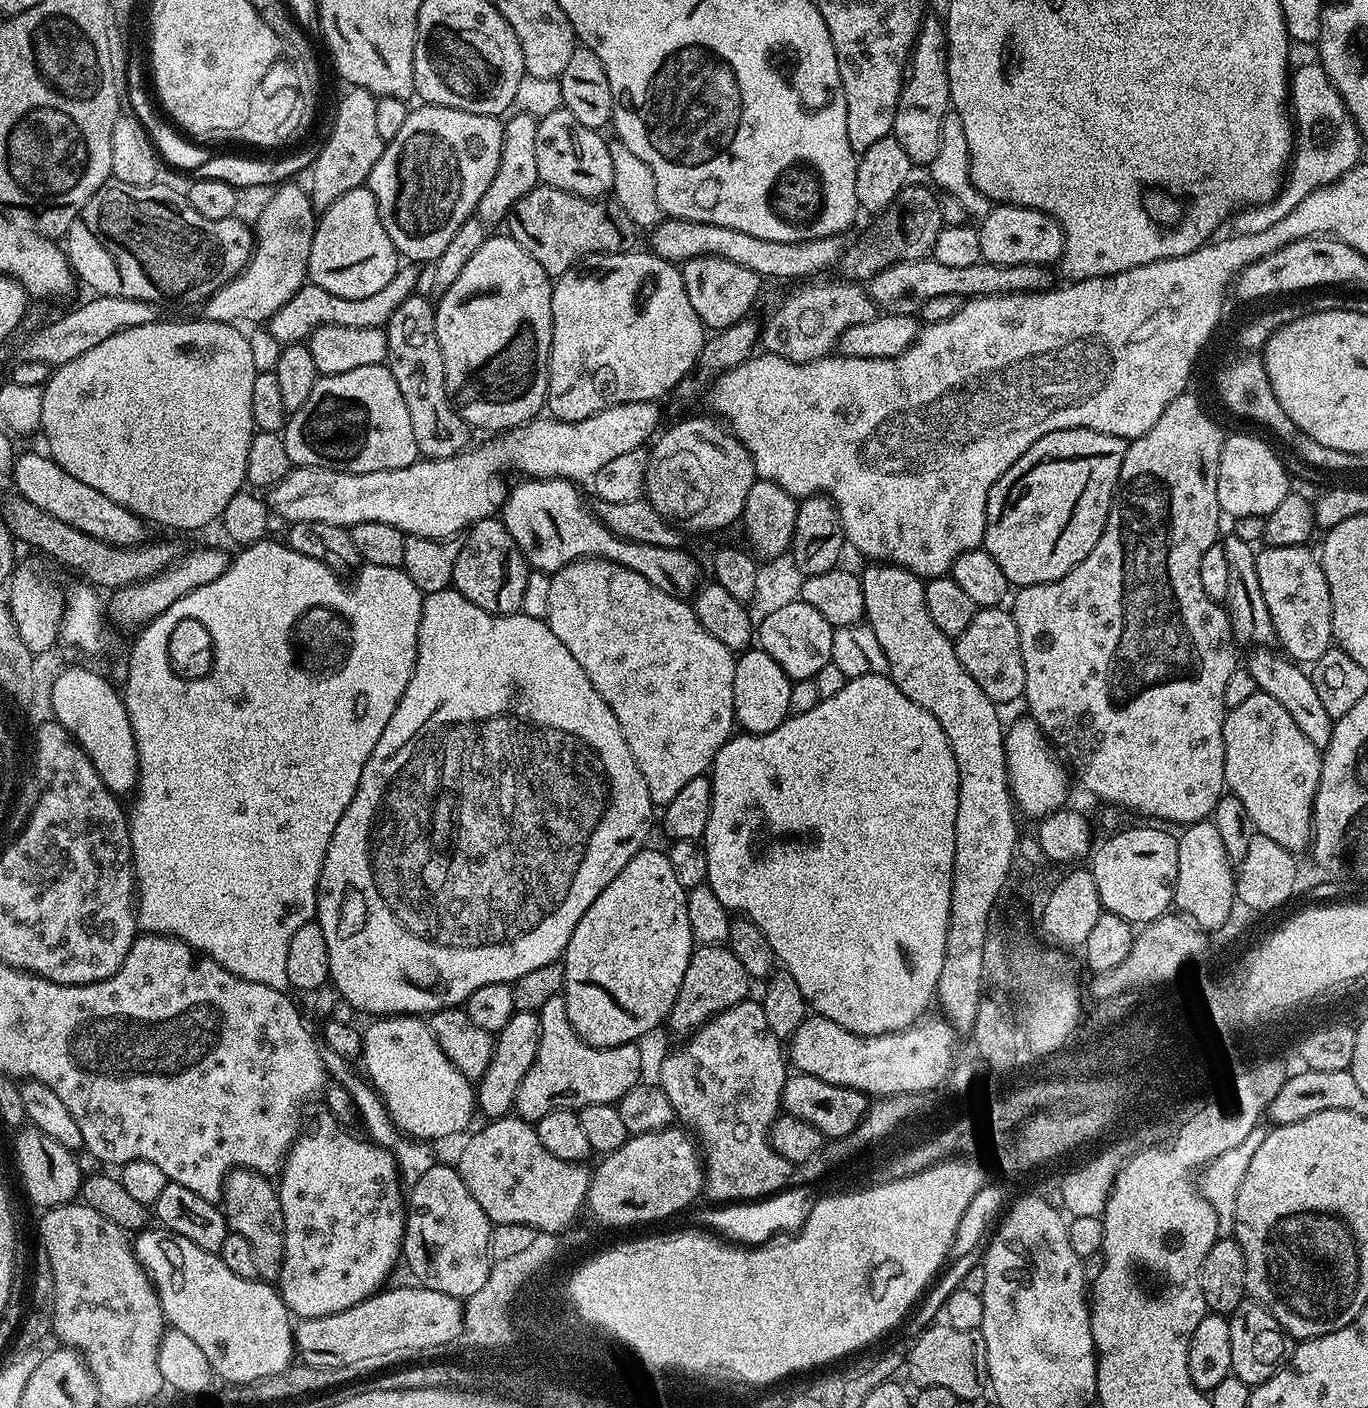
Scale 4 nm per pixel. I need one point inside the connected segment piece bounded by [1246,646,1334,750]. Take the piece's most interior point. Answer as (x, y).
(1280, 676)

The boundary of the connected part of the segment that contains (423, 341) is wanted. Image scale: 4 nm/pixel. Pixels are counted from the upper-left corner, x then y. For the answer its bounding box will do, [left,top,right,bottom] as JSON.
[386,294,470,460]

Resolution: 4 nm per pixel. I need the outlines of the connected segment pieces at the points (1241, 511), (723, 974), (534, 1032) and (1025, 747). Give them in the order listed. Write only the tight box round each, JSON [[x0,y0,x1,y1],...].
[[1218,436,1290,517],[666,944,750,1034],[474,1011,540,1117],[1004,714,1069,818]]

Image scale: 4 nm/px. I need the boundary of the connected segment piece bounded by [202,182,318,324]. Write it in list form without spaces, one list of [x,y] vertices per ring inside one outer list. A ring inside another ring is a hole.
[[[296,182],[283,183],[273,191],[271,200],[255,218],[253,252],[248,265],[205,300],[202,314],[207,320],[265,323],[307,281],[310,247],[318,219],[309,193]]]

